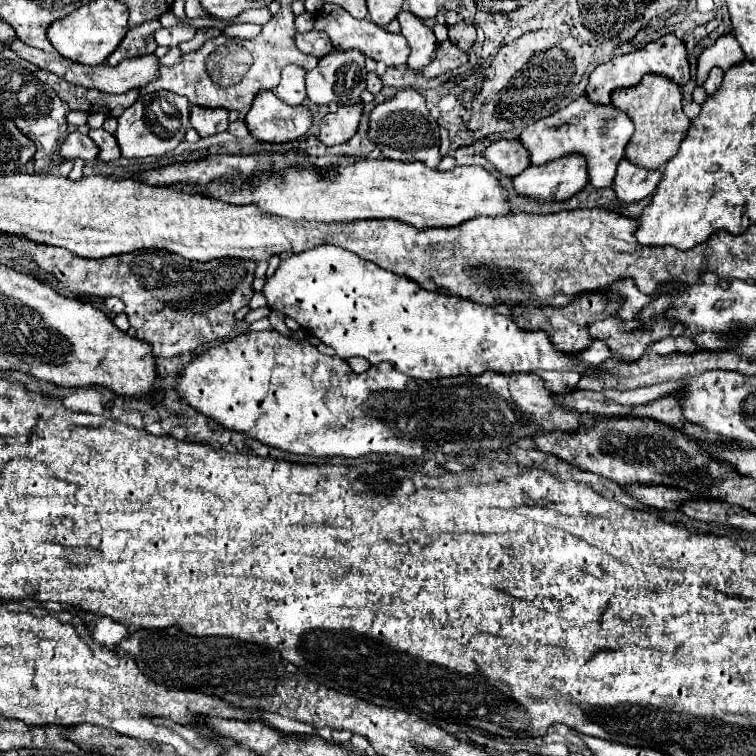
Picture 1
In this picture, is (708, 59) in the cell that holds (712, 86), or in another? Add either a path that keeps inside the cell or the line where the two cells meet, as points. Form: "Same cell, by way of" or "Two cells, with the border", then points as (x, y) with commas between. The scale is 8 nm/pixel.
Two cells, with the border (703, 86), (705, 84), (705, 81), (707, 80), (707, 77), (709, 76), (709, 73), (711, 72), (711, 69), (718, 67), (721, 68), (724, 72)

